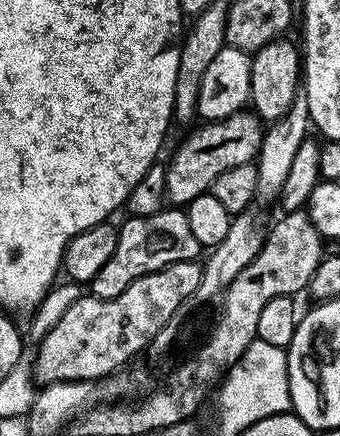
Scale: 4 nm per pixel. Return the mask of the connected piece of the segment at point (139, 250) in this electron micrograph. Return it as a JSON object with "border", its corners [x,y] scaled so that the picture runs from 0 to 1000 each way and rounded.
{"border":[[[476,479],[453,493],[397,493],[371,505],[344,532],[338,580],[326,580],[315,608],[303,608],[274,638],[268,672],[285,686],[350,681],[350,672],[362,672],[362,663],[409,635],[456,626],[491,608],[571,599],[582,592],[579,583],[594,583],[597,569],[562,534],[541,482]]]}

